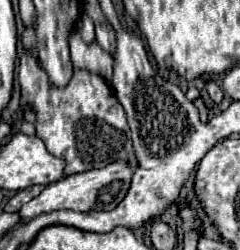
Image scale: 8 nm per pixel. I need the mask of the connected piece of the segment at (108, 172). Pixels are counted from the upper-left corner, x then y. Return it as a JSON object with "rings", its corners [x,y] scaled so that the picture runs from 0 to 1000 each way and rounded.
{"rings":[[[483,644],[483,652],[458,652],[425,676],[383,676],[383,684],[333,692],[333,700],[258,708],[258,716],[208,732],[125,812],[108,812],[83,836],[83,868],[117,884],[117,876],[142,876],[150,860],[208,852],[208,844],[233,844],[233,836],[300,836],[300,844],[425,836],[425,844],[458,844],[508,804],[508,788],[525,788],[525,772],[542,756],[542,708],[550,708],[550,676],[525,644]]]}

